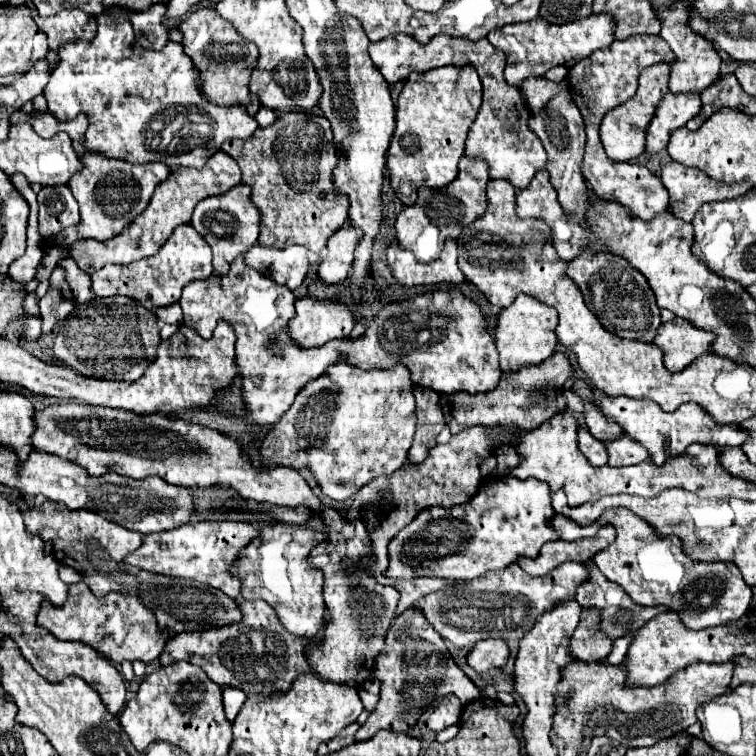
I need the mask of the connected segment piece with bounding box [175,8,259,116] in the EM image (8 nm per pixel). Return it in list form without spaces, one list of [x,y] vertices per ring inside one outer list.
[[[199,8],[175,28],[183,34],[181,44],[197,68],[199,90],[203,96],[217,106],[245,106],[249,116],[255,116],[259,102],[247,88],[249,70],[253,70],[253,62],[257,62],[257,48],[253,48],[253,42],[245,42],[213,8]]]

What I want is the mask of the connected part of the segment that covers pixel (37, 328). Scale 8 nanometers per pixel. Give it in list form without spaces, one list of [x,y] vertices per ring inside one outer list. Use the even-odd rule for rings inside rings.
[[[23,314],[23,340],[25,342],[35,342],[41,336],[41,324],[43,318],[39,316],[31,316],[31,314]]]

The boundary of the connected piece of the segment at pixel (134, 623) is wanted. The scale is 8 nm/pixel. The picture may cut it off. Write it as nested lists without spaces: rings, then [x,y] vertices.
[[[85,582],[69,586],[69,596],[63,606],[55,606],[49,600],[43,600],[41,610],[37,614],[37,626],[51,630],[59,640],[85,642],[97,648],[113,662],[151,662],[161,654],[161,648],[171,636],[161,634],[161,630],[157,628],[157,620],[153,618],[153,612],[147,610],[137,598],[125,598],[119,592],[109,592],[107,596],[97,598],[89,592]]]

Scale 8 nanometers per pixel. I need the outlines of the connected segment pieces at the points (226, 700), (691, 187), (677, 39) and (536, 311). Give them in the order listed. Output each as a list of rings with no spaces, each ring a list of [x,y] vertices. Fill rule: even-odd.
[[[223,686],[223,706],[225,706],[225,714],[227,714],[229,722],[235,720],[237,712],[241,710],[245,700],[247,700],[247,694],[243,690],[233,688],[233,686]]]
[[[669,162],[665,168],[663,168],[663,174],[661,174],[661,180],[665,184],[665,188],[669,190],[669,196],[671,196],[671,202],[669,202],[669,212],[677,218],[681,218],[683,222],[691,222],[695,212],[707,204],[707,202],[717,202],[717,200],[729,200],[729,198],[739,198],[741,194],[745,194],[749,188],[749,184],[725,184],[725,182],[717,182],[717,180],[711,180],[707,174],[703,174],[701,170],[693,170],[693,168],[685,168],[681,164],[675,164],[675,162]]]
[[[677,4],[677,6],[671,6],[669,10],[661,10],[659,22],[661,22],[659,36],[669,44],[669,48],[675,54],[675,62],[671,64],[669,92],[673,92],[673,94],[689,94],[689,92],[699,94],[705,88],[709,88],[719,78],[721,58],[711,42],[707,42],[705,38],[701,38],[697,34],[691,34],[691,30],[687,28],[687,6]]]
[[[519,294],[509,308],[503,308],[497,316],[497,326],[493,330],[495,346],[499,350],[499,368],[503,374],[511,374],[521,366],[539,364],[549,358],[557,346],[555,336],[557,312],[543,302],[537,302],[529,294]]]

